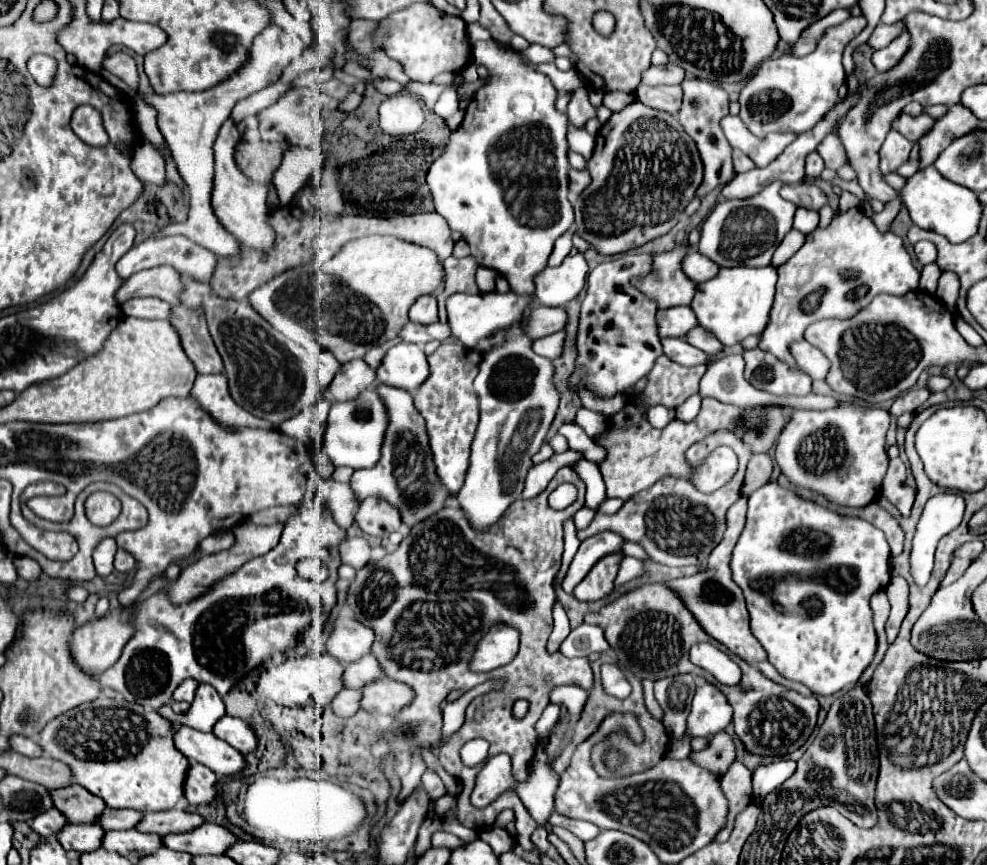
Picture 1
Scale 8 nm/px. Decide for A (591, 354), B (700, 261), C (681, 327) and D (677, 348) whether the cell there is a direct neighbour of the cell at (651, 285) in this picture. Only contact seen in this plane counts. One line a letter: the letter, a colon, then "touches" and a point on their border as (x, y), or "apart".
A: touches (638, 289)
B: touches (683, 271)
C: touches (673, 307)
D: apart

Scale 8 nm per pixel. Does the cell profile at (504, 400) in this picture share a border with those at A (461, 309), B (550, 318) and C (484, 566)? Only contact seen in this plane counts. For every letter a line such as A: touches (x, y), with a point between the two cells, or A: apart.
A: touches (513, 323)
B: touches (525, 331)
C: touches (489, 525)

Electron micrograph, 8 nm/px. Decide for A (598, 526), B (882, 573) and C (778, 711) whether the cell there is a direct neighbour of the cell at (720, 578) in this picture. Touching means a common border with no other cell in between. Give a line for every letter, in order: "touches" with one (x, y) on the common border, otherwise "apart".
A: touches (725, 528)
B: touches (741, 589)
C: touches (742, 659)

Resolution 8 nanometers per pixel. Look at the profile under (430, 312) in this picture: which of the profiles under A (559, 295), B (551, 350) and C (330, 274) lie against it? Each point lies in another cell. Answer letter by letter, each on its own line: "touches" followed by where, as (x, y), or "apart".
A: apart
B: apart
C: touches (414, 302)

